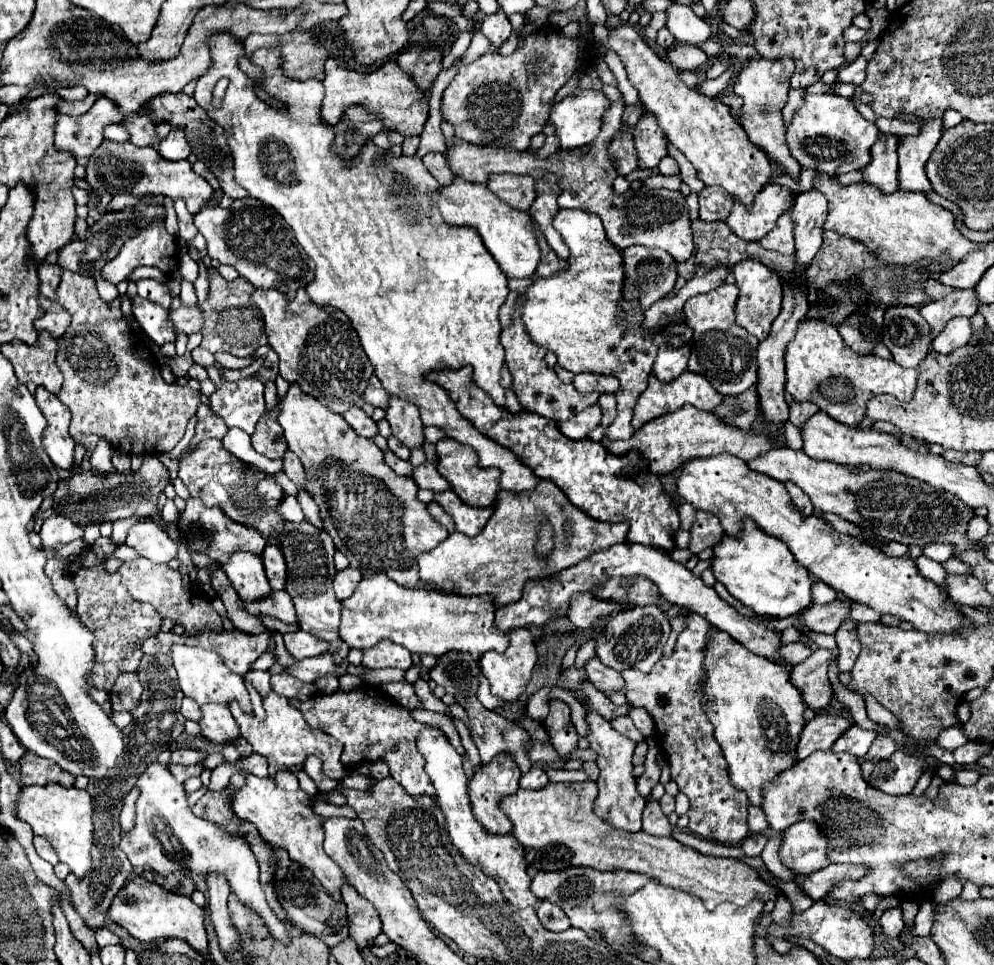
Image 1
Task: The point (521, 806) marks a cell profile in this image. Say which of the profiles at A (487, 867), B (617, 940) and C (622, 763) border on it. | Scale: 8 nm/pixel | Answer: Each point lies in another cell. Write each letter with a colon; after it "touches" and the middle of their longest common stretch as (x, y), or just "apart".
A: touches (519, 843)
B: touches (597, 869)
C: touches (605, 819)

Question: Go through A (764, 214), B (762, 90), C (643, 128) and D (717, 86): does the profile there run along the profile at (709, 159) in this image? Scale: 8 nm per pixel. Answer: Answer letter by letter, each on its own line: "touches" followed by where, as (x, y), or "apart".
A: touches (753, 196)
B: touches (754, 143)
C: touches (657, 124)
D: touches (705, 95)

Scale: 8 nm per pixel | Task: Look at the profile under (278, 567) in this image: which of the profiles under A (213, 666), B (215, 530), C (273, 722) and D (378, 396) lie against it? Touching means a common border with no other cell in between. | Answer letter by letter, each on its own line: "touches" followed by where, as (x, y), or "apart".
A: apart
B: touches (263, 548)
C: apart
D: apart

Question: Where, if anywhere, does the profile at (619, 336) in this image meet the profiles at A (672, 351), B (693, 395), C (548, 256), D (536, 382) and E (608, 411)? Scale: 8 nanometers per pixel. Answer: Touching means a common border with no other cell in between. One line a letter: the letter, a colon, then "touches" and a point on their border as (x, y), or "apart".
A: touches (656, 347)
B: touches (637, 400)
C: touches (555, 272)
D: touches (526, 331)
E: touches (616, 409)

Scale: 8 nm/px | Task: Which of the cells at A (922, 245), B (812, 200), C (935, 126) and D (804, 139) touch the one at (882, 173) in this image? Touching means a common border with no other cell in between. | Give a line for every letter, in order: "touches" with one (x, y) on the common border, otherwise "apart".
A: touches (878, 189)
B: apart
C: touches (897, 165)
D: touches (869, 155)

